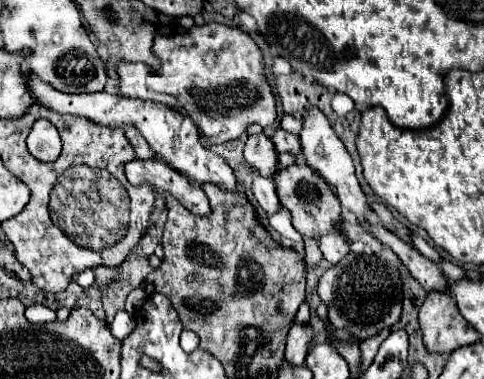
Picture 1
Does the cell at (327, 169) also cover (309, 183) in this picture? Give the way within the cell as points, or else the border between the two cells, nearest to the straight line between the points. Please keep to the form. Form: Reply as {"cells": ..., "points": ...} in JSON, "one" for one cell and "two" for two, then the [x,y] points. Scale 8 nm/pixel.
{"cells":"two","points":[[301,161],[305,162],[311,170],[315,171],[315,174],[320,175],[330,185],[335,198],[338,198],[343,209]]}

